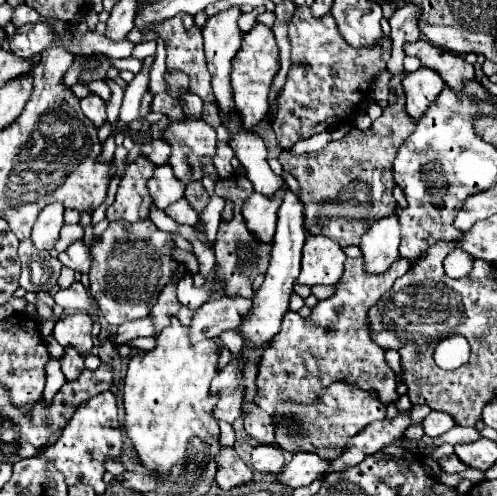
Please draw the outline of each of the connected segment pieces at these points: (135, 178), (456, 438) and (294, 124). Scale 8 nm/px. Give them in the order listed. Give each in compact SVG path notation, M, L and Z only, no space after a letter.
M139 156L133 164L127 166L125 178L119 184L115 202L107 210L107 220L127 220L137 222L149 218L151 196L147 190L147 180L151 178L155 164L145 156Z
M455 426L451 428L445 436L436 437L431 446L439 446L449 442L449 444L469 444L479 440L479 430L477 428L463 428L463 426Z
M307 6L295 10L289 20L291 42L291 68L285 88L279 96L279 108L275 116L277 144L287 150L295 142L311 138L313 134L341 126L355 112L357 104L369 94L371 82L381 74L391 58L391 42L383 38L375 48L351 48L337 32L331 14L313 18Z

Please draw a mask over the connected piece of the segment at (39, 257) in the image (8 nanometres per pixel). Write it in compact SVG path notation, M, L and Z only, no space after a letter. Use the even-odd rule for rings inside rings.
M23 240L19 244L19 258L23 264L21 288L27 292L49 292L57 284L63 264L57 258L51 258L49 252L37 250L31 240Z

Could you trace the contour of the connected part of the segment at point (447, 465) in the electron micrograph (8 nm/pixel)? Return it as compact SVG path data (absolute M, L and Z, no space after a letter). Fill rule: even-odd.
M457 454L439 458L439 466L441 466L441 470L447 472L447 474L455 474L455 472L463 472L463 470L467 470L467 466L461 464L461 460L457 460Z

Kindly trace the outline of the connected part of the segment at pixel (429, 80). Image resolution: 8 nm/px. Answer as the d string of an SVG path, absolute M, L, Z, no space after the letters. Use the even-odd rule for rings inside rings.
M419 68L417 72L409 72L403 80L405 98L407 98L407 114L417 124L421 116L425 114L425 108L437 100L441 90L445 88L445 82L441 76L437 76L431 68Z

